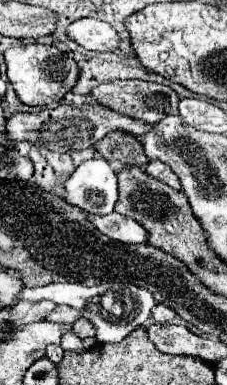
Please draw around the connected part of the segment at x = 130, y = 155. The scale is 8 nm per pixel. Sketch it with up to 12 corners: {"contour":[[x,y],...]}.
{"contour":[[109,133],[95,149],[105,159],[145,165],[147,157],[137,137]]}

